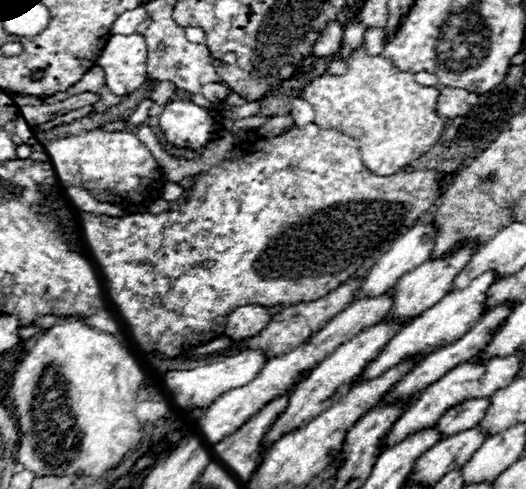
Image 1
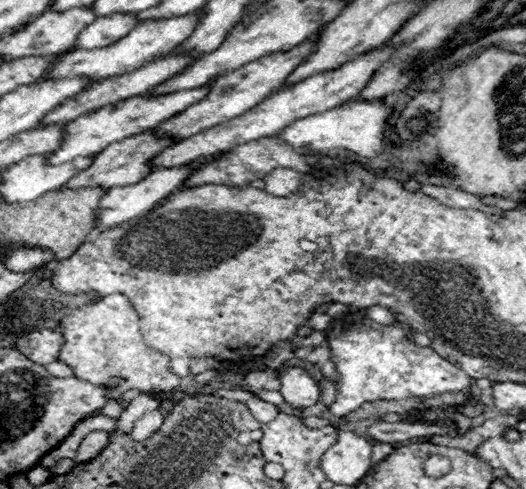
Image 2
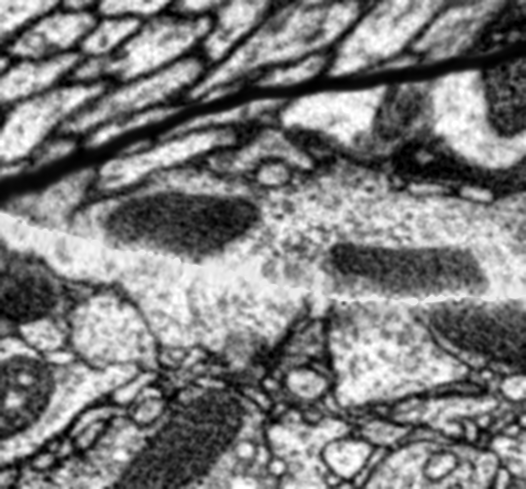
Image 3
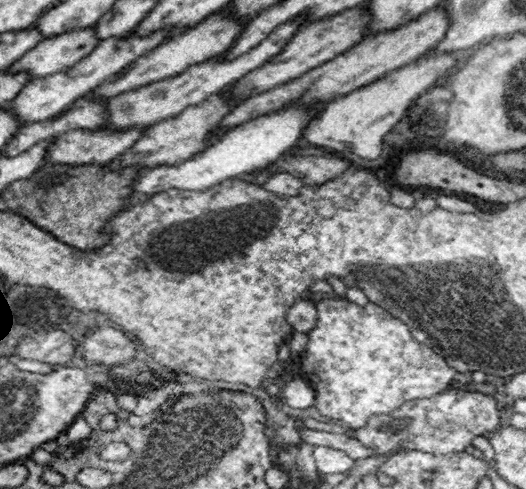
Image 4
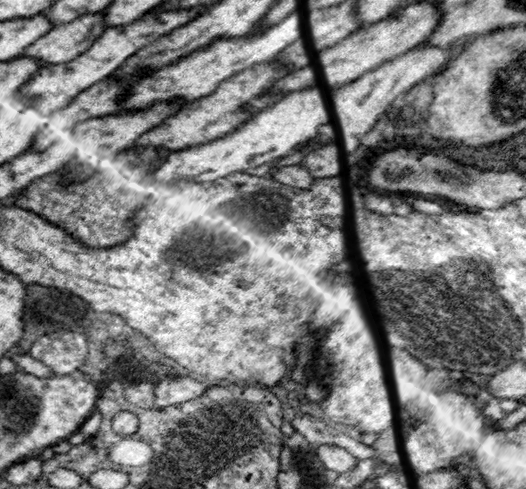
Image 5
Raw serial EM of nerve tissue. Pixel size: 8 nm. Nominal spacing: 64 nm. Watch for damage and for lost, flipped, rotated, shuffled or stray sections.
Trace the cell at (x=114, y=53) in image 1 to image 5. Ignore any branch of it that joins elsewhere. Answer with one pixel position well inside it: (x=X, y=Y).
(x=340, y=461)

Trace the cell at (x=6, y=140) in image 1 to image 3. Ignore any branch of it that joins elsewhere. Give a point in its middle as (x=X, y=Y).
(x=515, y=388)

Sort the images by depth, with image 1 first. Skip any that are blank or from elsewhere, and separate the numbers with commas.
1, 2, 3, 4, 5

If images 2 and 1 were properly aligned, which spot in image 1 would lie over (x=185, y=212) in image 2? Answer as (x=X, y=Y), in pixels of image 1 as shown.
(x=338, y=265)

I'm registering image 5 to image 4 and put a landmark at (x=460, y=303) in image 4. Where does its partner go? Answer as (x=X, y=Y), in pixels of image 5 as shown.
(x=444, y=302)

